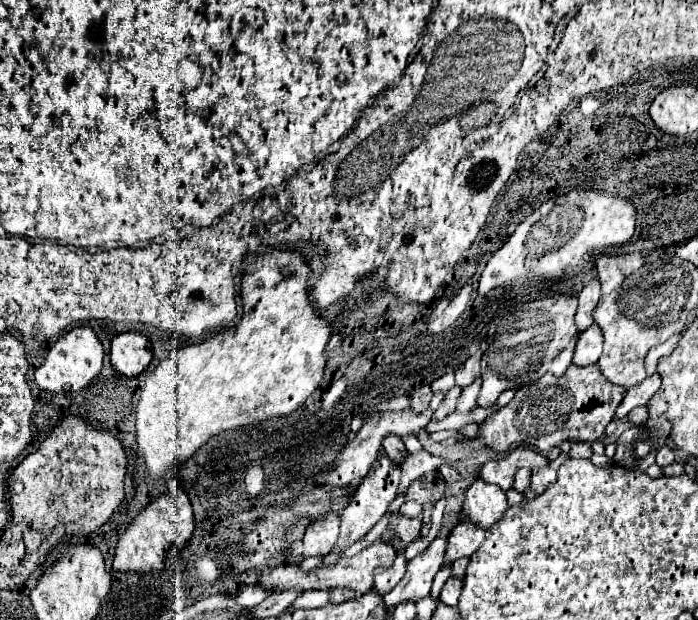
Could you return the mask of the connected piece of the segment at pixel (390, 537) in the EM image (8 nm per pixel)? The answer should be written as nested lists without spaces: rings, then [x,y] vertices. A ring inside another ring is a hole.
[[[399,510],[391,512],[389,516],[389,526],[381,536],[381,542],[389,544],[395,548],[395,552],[405,550],[407,544],[415,542],[421,534],[421,524],[423,524],[423,516],[417,518],[407,518],[403,516]],[[395,538],[399,538],[399,542],[395,542]]]

